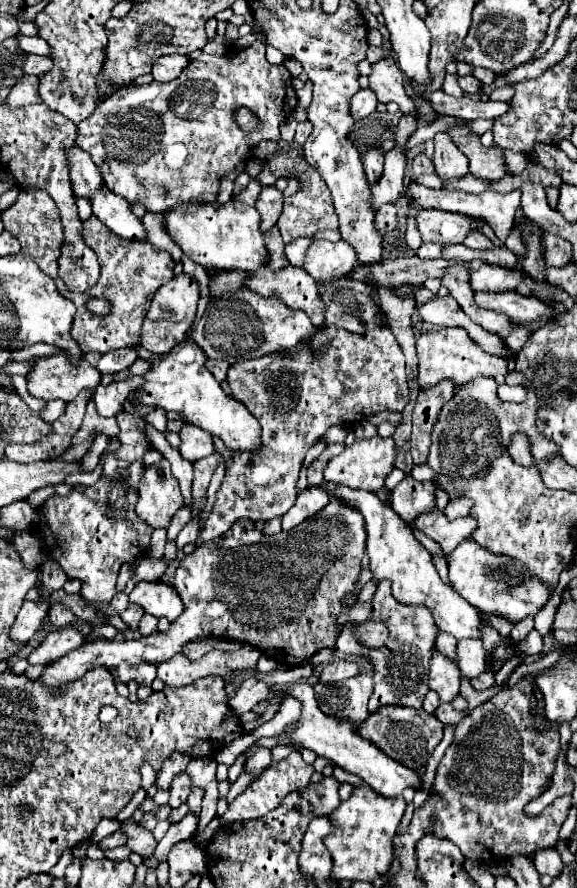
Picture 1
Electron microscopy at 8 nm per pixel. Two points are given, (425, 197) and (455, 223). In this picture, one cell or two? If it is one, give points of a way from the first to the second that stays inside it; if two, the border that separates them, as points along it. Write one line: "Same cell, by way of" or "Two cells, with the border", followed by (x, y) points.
Two cells, with the border (423, 243), (416, 223), (419, 211), (435, 209), (473, 217)

